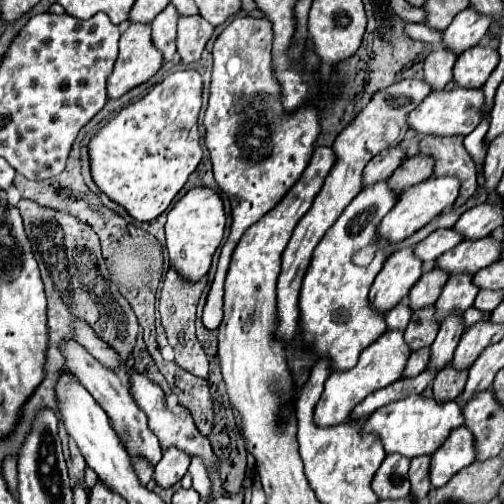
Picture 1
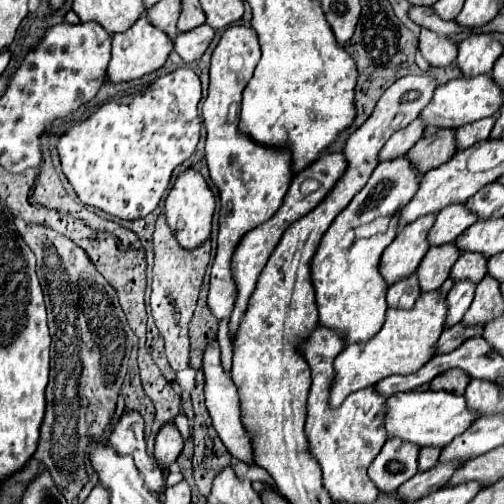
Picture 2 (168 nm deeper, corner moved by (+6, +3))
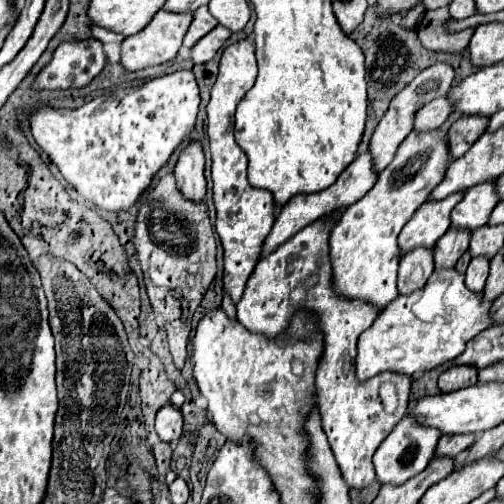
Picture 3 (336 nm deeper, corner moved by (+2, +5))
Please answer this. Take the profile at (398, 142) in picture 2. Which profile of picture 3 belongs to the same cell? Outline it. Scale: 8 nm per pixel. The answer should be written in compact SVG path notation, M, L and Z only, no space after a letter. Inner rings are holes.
M440 96L440 98L432 100L430 104L426 104L426 106L416 114L414 130L424 132L424 130L440 128L450 114L452 114L452 100L448 100L448 96Z

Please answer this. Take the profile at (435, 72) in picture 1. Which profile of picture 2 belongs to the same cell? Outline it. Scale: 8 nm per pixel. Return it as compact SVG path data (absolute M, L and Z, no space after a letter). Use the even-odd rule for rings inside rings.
M424 28L420 32L420 52L430 66L446 68L456 60L458 46L454 42L450 42L448 36L440 36L440 34Z

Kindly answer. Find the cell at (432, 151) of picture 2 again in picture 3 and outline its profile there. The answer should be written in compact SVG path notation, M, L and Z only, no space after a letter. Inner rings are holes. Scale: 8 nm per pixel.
M462 116L452 124L448 130L448 144L450 144L450 156L460 158L468 152L468 148L486 132L488 128L488 116Z

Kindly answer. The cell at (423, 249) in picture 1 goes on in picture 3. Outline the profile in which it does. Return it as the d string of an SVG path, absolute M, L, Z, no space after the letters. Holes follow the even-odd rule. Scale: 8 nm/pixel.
M482 182L478 186L472 186L466 190L464 198L456 204L452 210L452 226L458 228L480 228L488 222L488 216L492 214L492 208L500 202L500 196L496 196L496 182Z

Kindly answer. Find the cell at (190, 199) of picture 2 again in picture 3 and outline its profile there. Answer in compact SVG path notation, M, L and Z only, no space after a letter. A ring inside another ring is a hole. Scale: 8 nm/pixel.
M188 142L176 162L174 168L180 192L194 202L202 202L206 194L206 178L204 178L204 152L200 142Z

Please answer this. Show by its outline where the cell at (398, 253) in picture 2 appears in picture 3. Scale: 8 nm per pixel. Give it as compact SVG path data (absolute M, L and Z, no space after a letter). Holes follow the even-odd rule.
M464 192L446 196L444 200L426 200L400 232L400 250L406 254L416 246L432 248L438 238L450 228L450 212L462 200Z

